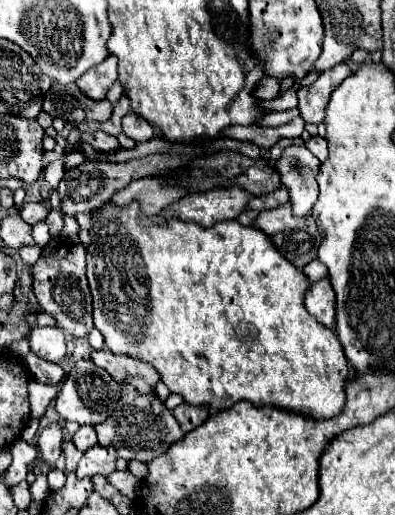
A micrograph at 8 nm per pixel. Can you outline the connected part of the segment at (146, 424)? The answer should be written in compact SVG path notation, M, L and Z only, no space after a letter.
M120 382L120 392L122 394L120 394L116 414L112 414L112 418L104 420L100 426L94 426L98 432L100 446L114 446L116 456L124 460L150 462L152 458L164 454L172 442L184 436L172 412L162 404L156 392L140 394L134 386L128 386L128 382Z

